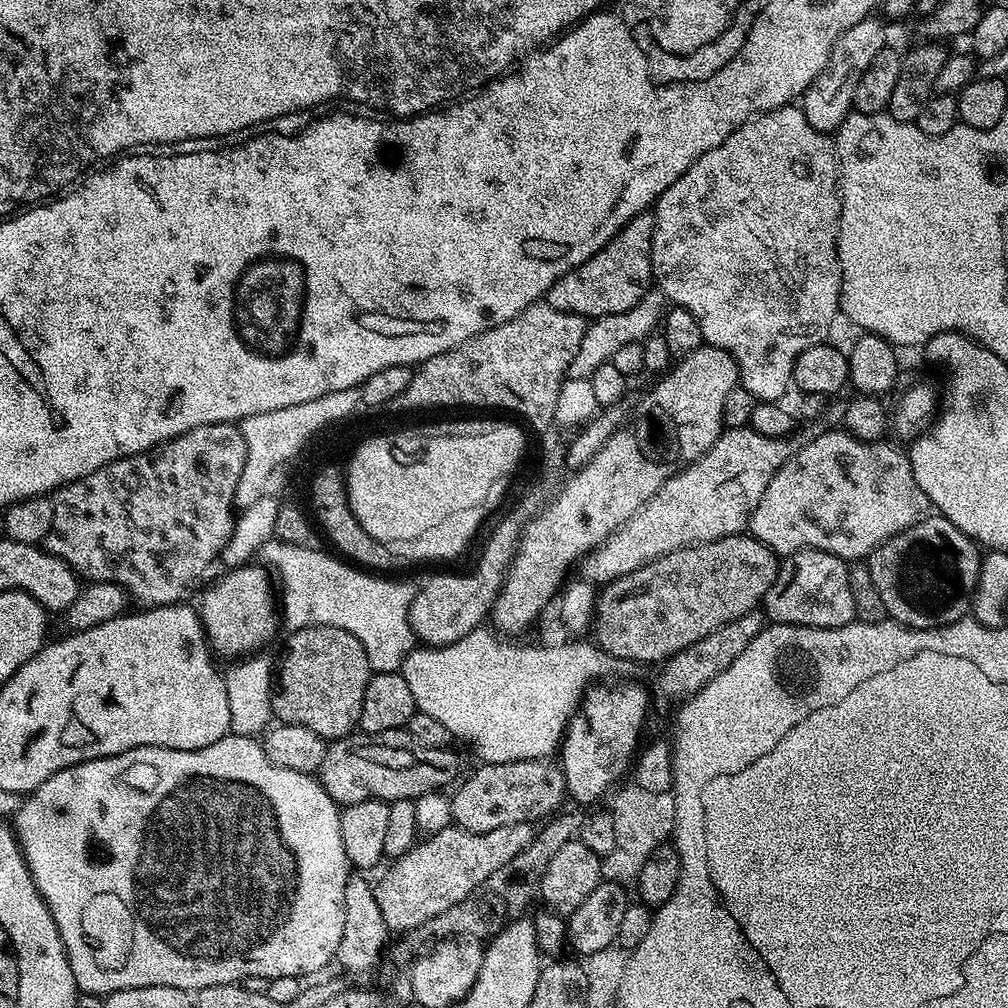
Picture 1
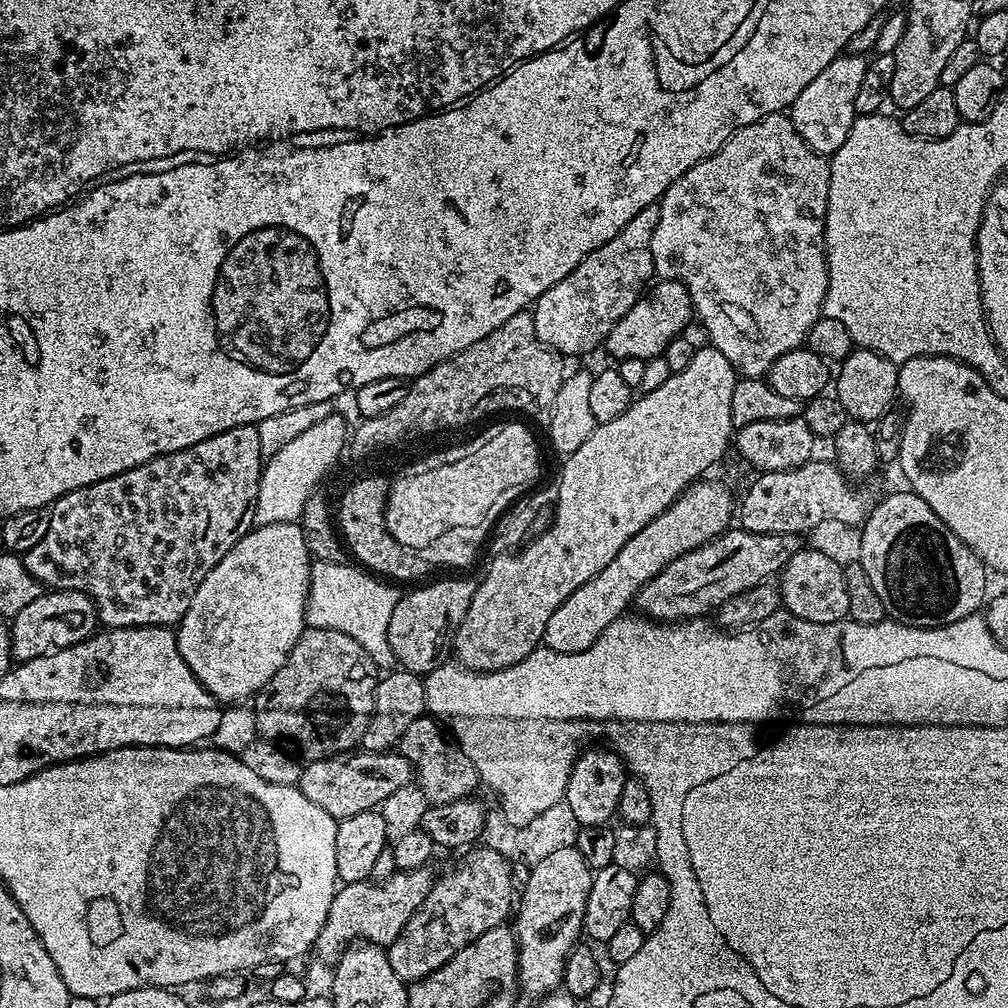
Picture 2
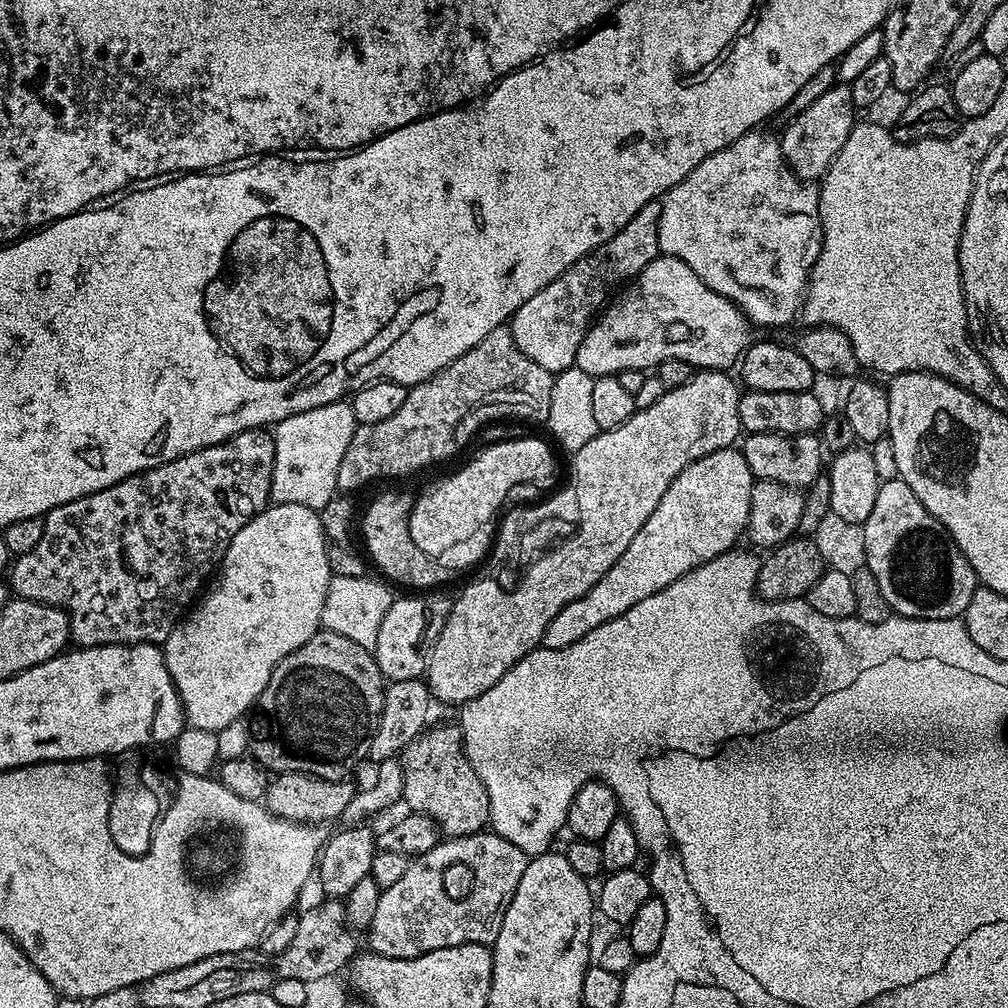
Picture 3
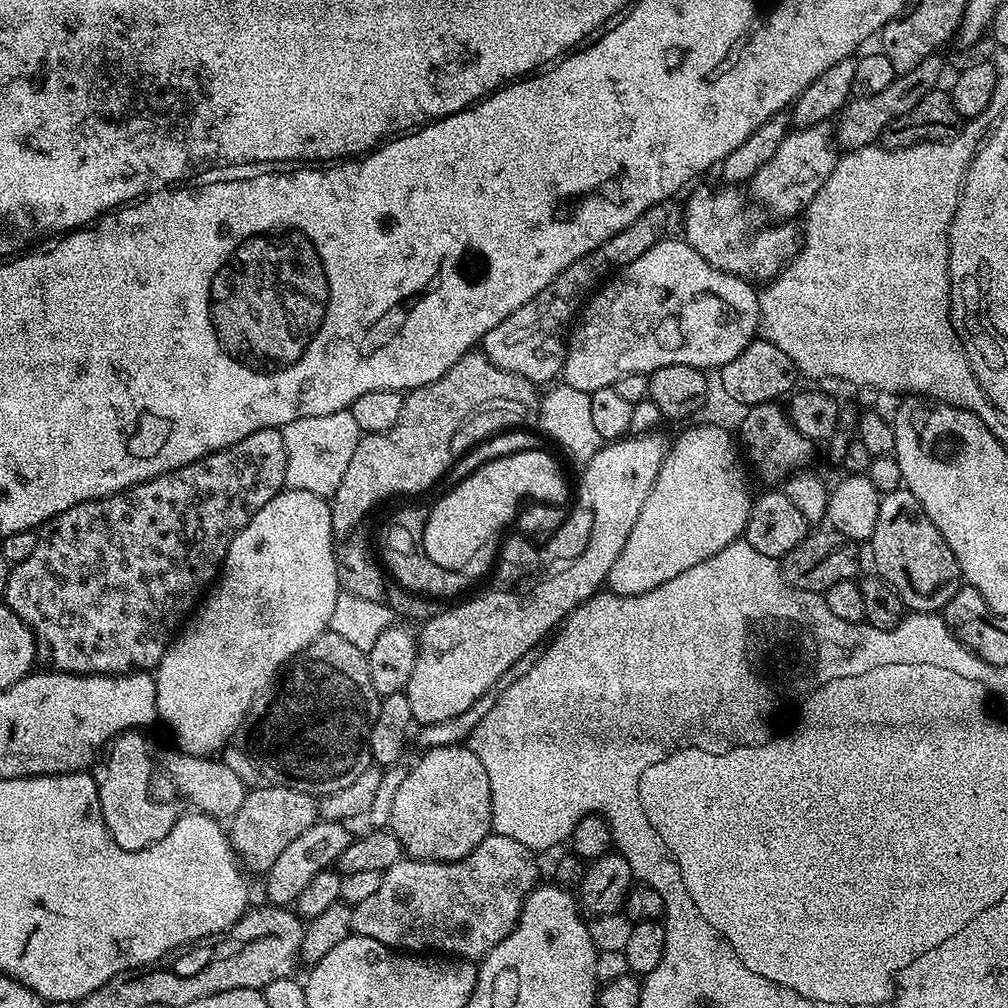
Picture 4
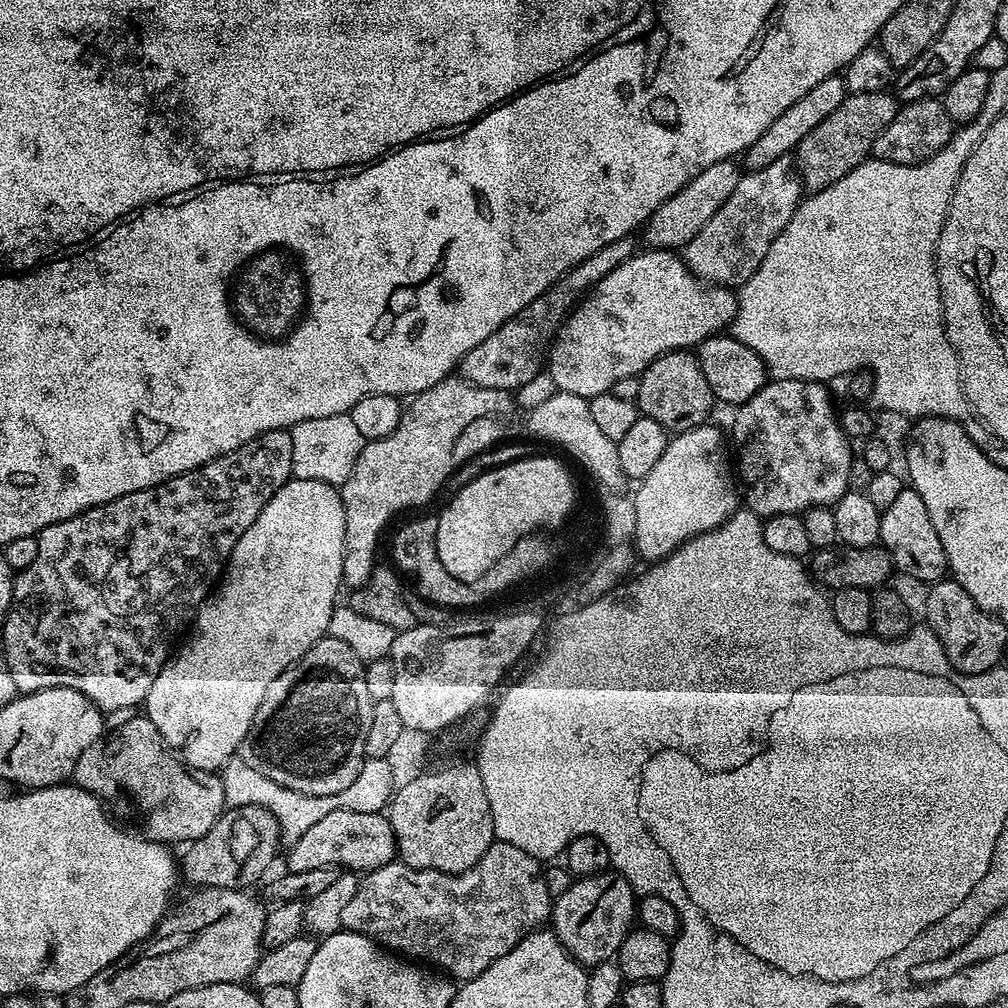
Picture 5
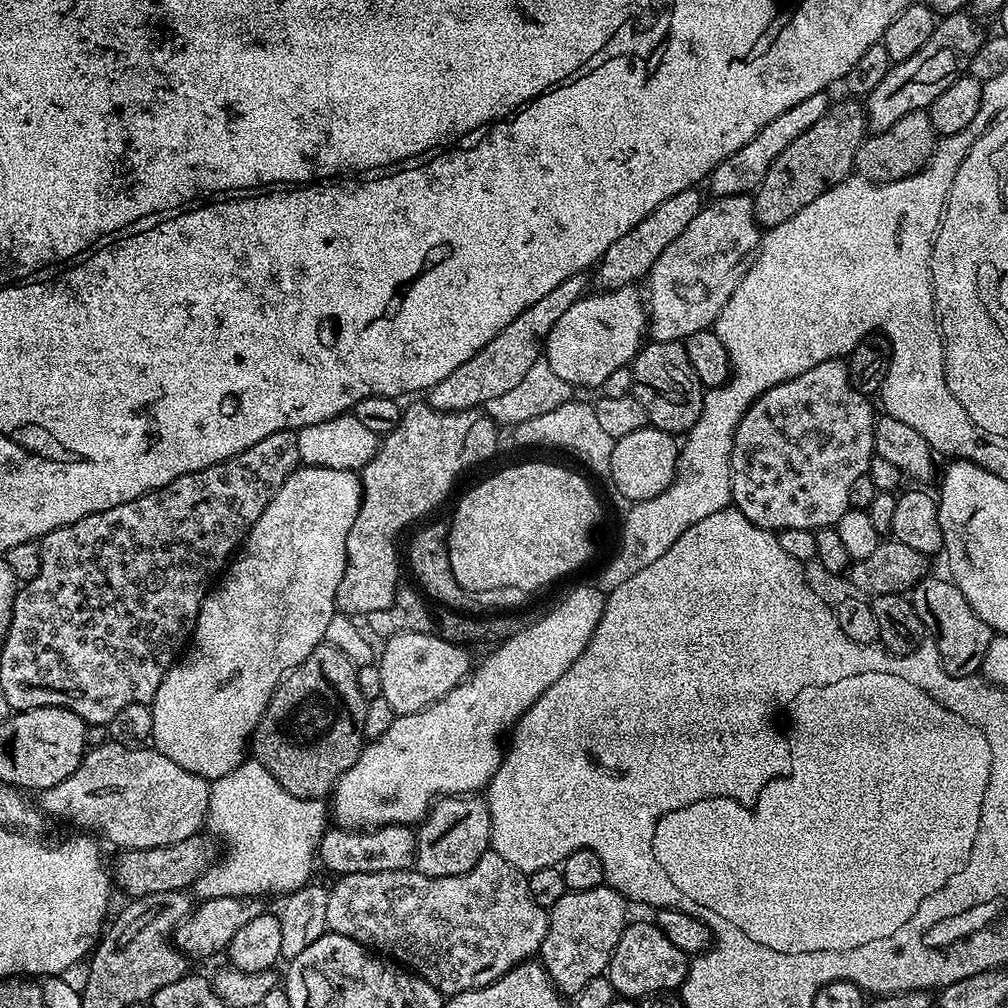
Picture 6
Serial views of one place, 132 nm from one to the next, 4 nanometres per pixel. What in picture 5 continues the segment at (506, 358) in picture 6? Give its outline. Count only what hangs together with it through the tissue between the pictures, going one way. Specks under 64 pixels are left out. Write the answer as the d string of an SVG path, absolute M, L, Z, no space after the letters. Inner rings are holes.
M635 235L618 238L618 242L610 242L610 246L602 246L598 254L590 254L586 262L574 266L558 282L554 282L530 306L526 306L514 318L510 318L486 342L478 342L470 354L466 354L460 361L459 375L469 380L474 386L486 386L490 390L506 390L515 393L518 388L538 375L545 367L549 349L560 331L561 324L569 316L579 302L602 282L608 274L613 273L638 252Z

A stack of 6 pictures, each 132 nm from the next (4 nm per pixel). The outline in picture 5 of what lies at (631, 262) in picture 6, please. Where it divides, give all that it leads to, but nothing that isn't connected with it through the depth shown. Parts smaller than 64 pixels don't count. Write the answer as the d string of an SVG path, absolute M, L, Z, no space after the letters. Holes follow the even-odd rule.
M735 159L714 162L714 166L706 166L706 170L698 174L698 178L682 186L682 190L678 190L674 198L662 202L662 206L654 210L654 214L643 229L646 242L644 244L653 249L684 249L690 238L694 238L694 234L698 234L698 230L702 230L702 226L706 226L706 222L714 218L714 214L718 214L718 206L722 206L722 202L726 202L726 198L734 194L734 186L738 186L741 175L741 165Z

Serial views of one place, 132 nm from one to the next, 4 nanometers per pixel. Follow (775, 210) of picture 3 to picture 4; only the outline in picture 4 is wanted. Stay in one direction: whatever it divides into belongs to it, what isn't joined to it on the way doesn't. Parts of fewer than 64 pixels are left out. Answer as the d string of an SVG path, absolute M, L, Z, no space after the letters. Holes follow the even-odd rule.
M719 187L700 188L689 198L688 205L684 208L683 240L710 266L720 271L751 282L773 280L784 265L791 262L800 251L801 229L797 225L795 228L792 225L795 223L792 222L776 222L773 228L763 224L759 216L752 211L753 205L749 197L739 187Z

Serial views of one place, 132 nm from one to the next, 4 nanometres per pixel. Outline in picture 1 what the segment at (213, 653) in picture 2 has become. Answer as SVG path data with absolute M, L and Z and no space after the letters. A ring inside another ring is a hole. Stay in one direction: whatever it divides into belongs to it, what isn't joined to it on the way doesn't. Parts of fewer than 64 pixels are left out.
M252 562L243 566L236 566L233 572L228 572L225 576L220 576L208 589L203 589L199 597L198 611L200 621L204 624L204 634L208 637L208 646L217 657L232 656L228 658L243 658L259 653L276 636L276 620L278 624L278 600L274 595L274 580L263 568L255 568Z

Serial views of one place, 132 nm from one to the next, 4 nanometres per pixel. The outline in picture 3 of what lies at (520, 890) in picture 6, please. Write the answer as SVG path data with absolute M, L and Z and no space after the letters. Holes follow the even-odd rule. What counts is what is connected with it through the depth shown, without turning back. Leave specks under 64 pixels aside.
M481 830L469 836L453 836L441 839L440 843L434 846L434 850L426 850L426 854L415 857L409 863L406 874L394 882L394 886L383 889L378 898L378 906L374 909L374 918L370 926L366 929L368 936L367 947L376 952L379 956L386 958L418 958L430 950L442 950L446 946L462 946L463 944L487 944L491 945L493 940L498 938L498 930L502 930L502 918L506 918L506 910L510 906L510 898L514 898L514 890L518 890L518 881L522 878L522 873L526 871L529 857L514 842L506 842L496 832L491 830Z

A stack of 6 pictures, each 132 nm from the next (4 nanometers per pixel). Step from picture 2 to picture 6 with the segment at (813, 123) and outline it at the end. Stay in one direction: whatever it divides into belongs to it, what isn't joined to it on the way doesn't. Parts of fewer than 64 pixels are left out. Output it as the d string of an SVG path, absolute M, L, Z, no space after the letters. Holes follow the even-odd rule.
M751 195L718 196L711 202L713 204L705 203L703 207L701 207L700 212L694 214L694 222L690 222L690 226L686 226L686 230L682 230L682 234L678 234L678 238L674 238L674 242L670 242L670 246L666 246L666 250L662 250L662 254L658 254L658 262L654 262L654 266L648 272L646 277L646 285L648 284L648 294L646 292L646 309L647 323L650 325L650 336L652 340L661 340L662 342L678 340L683 342L690 334L698 334L699 332L711 329L716 323L716 319L722 310L722 306L726 306L726 302L730 302L730 294L734 294L738 282L742 282L746 270L752 265L756 251L760 248L762 229L760 225L756 223L756 211L752 205L753 197Z

